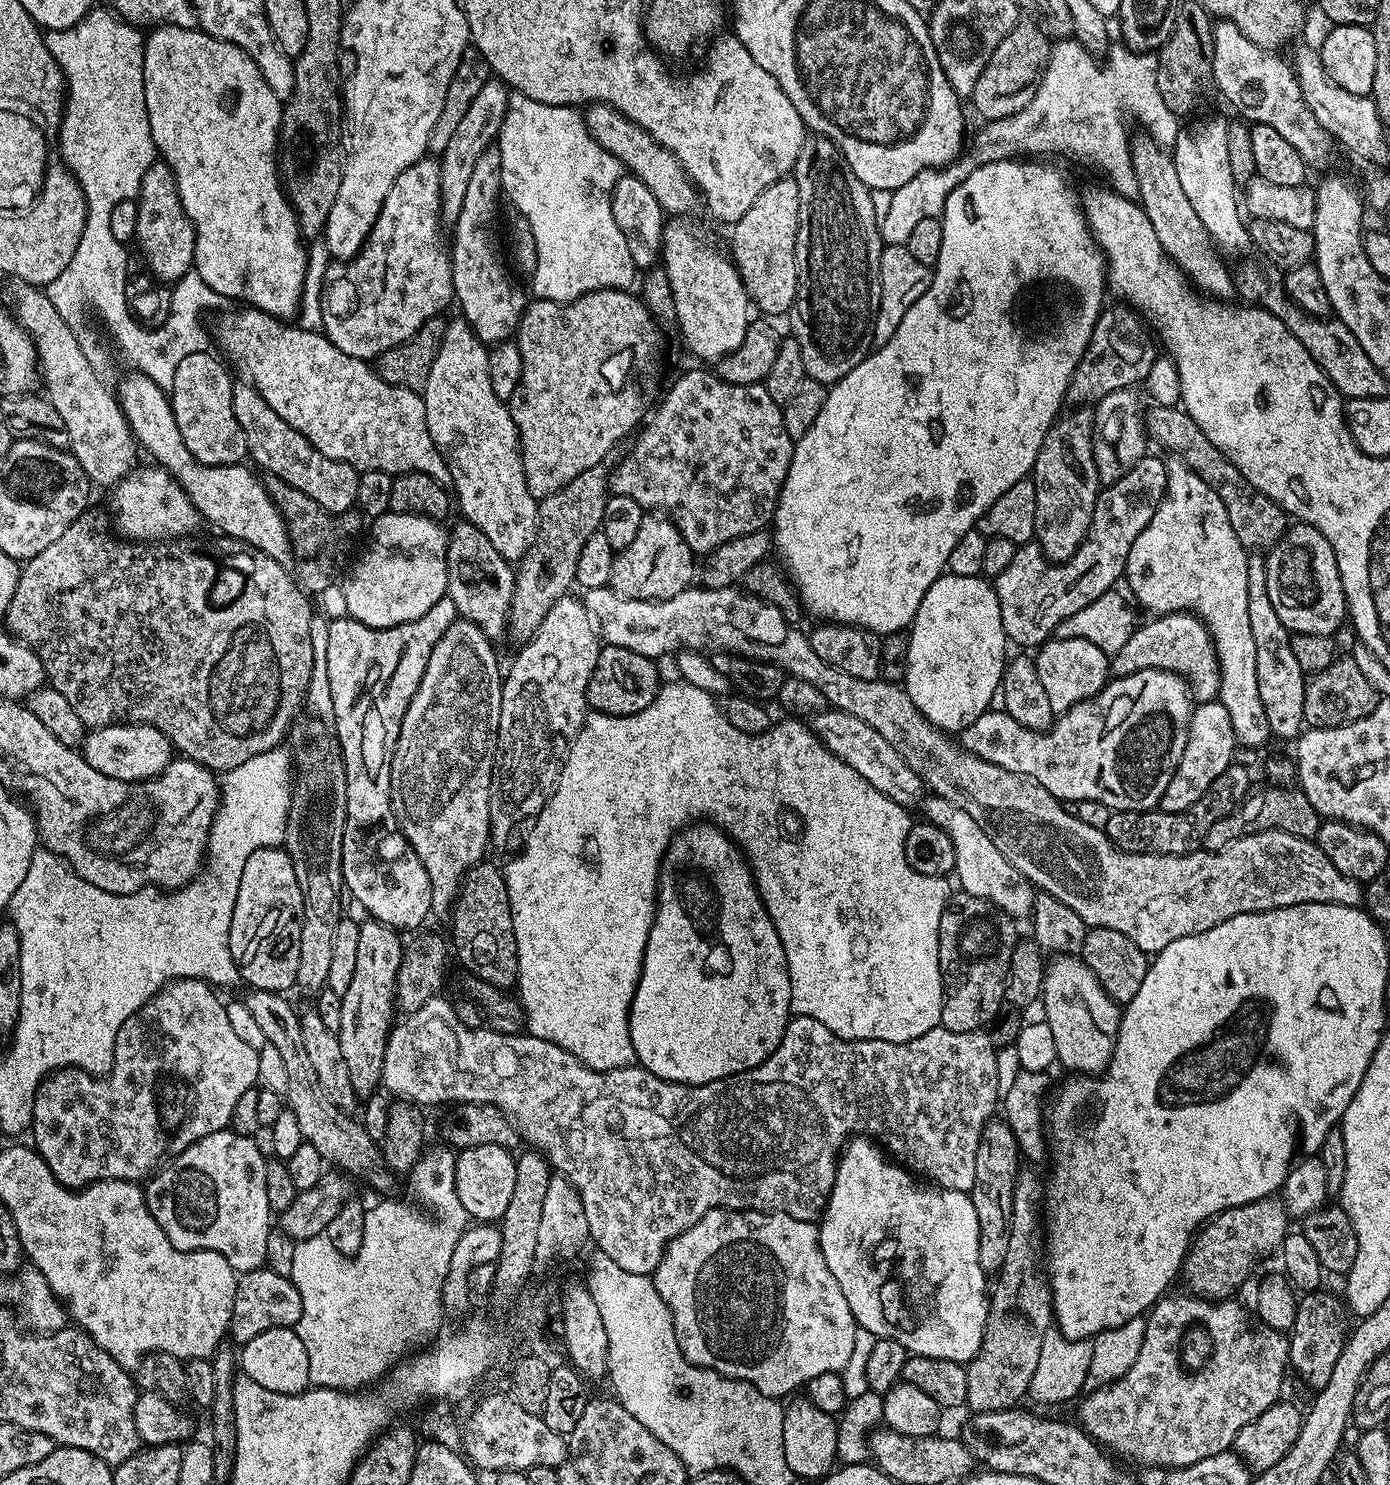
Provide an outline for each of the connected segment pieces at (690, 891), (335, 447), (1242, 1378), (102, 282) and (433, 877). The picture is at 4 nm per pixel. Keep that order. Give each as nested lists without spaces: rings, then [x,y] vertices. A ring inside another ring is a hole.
[[[693,822],[681,828],[672,837],[663,858],[660,859],[660,875],[656,877],[656,913],[646,942],[640,981],[628,1011],[628,1029],[639,1067],[675,1084],[705,1084],[727,1076],[737,1076],[739,1072],[766,1062],[766,1058],[770,1058],[770,1054],[778,1050],[791,1012],[790,974],[786,954],[782,950],[782,938],[778,938],[778,930],[770,914],[764,909],[756,882],[752,878],[752,869],[744,859],[743,852],[737,848],[735,840],[724,829],[716,827],[715,823]]]
[[[244,306],[241,309],[240,314],[228,314],[219,320],[216,332],[214,328],[215,341],[217,338],[225,352],[223,355],[248,374],[249,383],[266,398],[266,404],[303,434],[324,457],[346,462],[357,470],[382,470],[393,474],[421,472],[430,474],[430,478],[442,485],[451,485],[448,464],[426,426],[426,406],[421,393],[388,384],[369,361],[342,354],[321,331],[305,331],[259,308]]]
[[[1195,1294],[1172,1295],[1161,1296],[1147,1313],[1142,1350],[1138,1350],[1138,1358],[1127,1374],[1105,1388],[1089,1391],[1079,1401],[1080,1428],[1113,1457],[1132,1459],[1144,1468],[1185,1468],[1229,1451],[1238,1430],[1281,1399],[1284,1371],[1290,1368],[1287,1339],[1276,1331],[1255,1336],[1238,1305],[1205,1300]]]
[[[100,6],[93,7],[92,11],[88,13],[84,19],[79,20],[72,28],[64,28],[61,32],[53,32],[47,37],[46,43],[50,54],[56,60],[56,64],[60,67],[64,74],[64,83],[66,85],[66,103],[63,105],[64,121],[60,124],[60,142],[58,141],[58,156],[61,160],[64,159],[67,171],[71,172],[76,177],[80,184],[80,189],[84,191],[84,201],[88,203],[88,217],[86,218],[86,226],[82,230],[82,238],[78,250],[74,250],[74,258],[70,258],[70,266],[66,266],[66,270],[62,270],[62,274],[58,274],[58,278],[54,278],[54,282],[47,285],[46,291],[50,302],[54,302],[54,308],[58,310],[58,314],[62,314],[62,318],[66,323],[73,326],[80,326],[84,320],[84,311],[87,308],[93,308],[102,319],[108,323],[108,328],[112,331],[112,336],[116,339],[116,344],[120,347],[120,352],[126,359],[132,363],[131,367],[138,372],[144,372],[150,379],[157,384],[159,388],[168,390],[172,387],[172,379],[174,378],[174,370],[178,370],[178,362],[182,362],[182,358],[186,358],[186,354],[198,354],[205,351],[209,347],[208,338],[210,342],[210,332],[204,329],[204,324],[200,321],[200,315],[203,314],[207,308],[216,308],[222,304],[222,297],[214,290],[210,290],[210,286],[206,286],[206,282],[202,282],[200,275],[196,271],[188,272],[181,280],[175,281],[172,288],[172,313],[166,318],[164,324],[158,325],[156,328],[145,328],[132,312],[128,309],[126,302],[126,294],[124,293],[124,283],[128,281],[130,269],[128,269],[128,256],[125,245],[118,242],[118,238],[114,238],[114,234],[110,234],[110,214],[114,211],[114,206],[123,200],[136,200],[140,194],[140,187],[142,186],[142,178],[146,174],[146,170],[150,170],[150,166],[157,163],[158,153],[156,151],[156,143],[150,134],[150,122],[146,114],[146,98],[144,97],[144,41],[145,37],[142,35],[141,29],[134,24],[128,24],[124,20],[119,19],[115,12],[109,10],[107,7],[100,8]]]
[[[457,618],[438,638],[438,646],[430,650],[430,662],[426,662],[426,670],[422,674],[422,682],[418,682],[418,690],[402,718],[400,733],[396,739],[396,749],[392,755],[392,773],[390,774],[390,790],[392,791],[392,812],[396,815],[396,823],[399,824],[404,837],[410,842],[414,854],[422,862],[426,874],[430,878],[430,890],[432,891],[432,912],[435,915],[447,917],[452,911],[452,905],[456,903],[456,894],[460,891],[460,881],[476,864],[485,859],[484,851],[490,848],[490,782],[492,781],[492,759],[496,753],[496,727],[500,717],[500,690],[502,687],[502,664],[496,661],[496,652],[493,641],[474,622],[463,618]]]

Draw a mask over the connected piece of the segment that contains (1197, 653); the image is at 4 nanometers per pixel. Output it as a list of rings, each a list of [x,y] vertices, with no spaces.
[[[1168,612],[1149,620],[1152,620],[1149,624],[1137,626],[1122,650],[1111,653],[1111,675],[1129,676],[1138,674],[1138,670],[1161,668],[1163,672],[1173,672],[1188,681],[1188,689],[1196,704],[1217,699],[1220,694],[1220,659],[1207,624],[1191,612]]]

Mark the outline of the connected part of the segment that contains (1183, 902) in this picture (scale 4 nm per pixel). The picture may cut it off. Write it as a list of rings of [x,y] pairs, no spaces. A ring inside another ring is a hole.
[[[610,586],[585,588],[582,601],[604,644],[622,646],[626,650],[634,650],[634,654],[653,658],[661,658],[667,652],[675,653],[677,650],[730,652],[734,656],[744,656],[747,660],[773,664],[788,676],[810,682],[810,686],[822,690],[835,711],[854,714],[854,718],[862,718],[866,726],[874,726],[874,730],[878,730],[878,734],[882,734],[882,738],[886,738],[886,742],[890,742],[890,746],[902,754],[910,770],[920,775],[920,779],[935,795],[966,811],[969,821],[976,823],[988,835],[987,843],[992,848],[1002,850],[1002,858],[1006,858],[1006,862],[1010,862],[1010,866],[1014,866],[1014,870],[1022,873],[1039,891],[1049,892],[1058,898],[1058,902],[1066,902],[1066,906],[1070,906],[1070,910],[1074,910],[1074,914],[1078,914],[1078,918],[1082,918],[1086,925],[1126,934],[1126,938],[1130,938],[1130,942],[1137,944],[1143,952],[1161,952],[1170,946],[1170,942],[1178,942],[1178,938],[1202,934],[1202,930],[1210,930],[1238,914],[1278,910],[1295,904],[1341,904],[1347,908],[1363,905],[1364,888],[1357,880],[1346,878],[1346,874],[1337,870],[1312,840],[1303,840],[1300,836],[1286,834],[1282,830],[1240,836],[1217,852],[1197,850],[1181,856],[1157,852],[1123,852],[1112,843],[1103,828],[1086,826],[1086,822],[1077,818],[1075,811],[1068,809],[1067,812],[1064,809],[1067,807],[1052,796],[1050,790],[1038,786],[1038,782],[1010,770],[1002,770],[1002,766],[994,766],[994,762],[986,762],[960,747],[949,733],[935,728],[920,713],[918,706],[910,702],[907,690],[899,683],[879,678],[854,678],[854,674],[846,674],[830,666],[830,662],[822,662],[822,658],[814,654],[814,646],[810,646],[807,635],[803,631],[800,633],[799,627],[788,624],[784,612],[778,610],[778,606],[770,606],[756,596],[749,596],[739,587],[689,586],[669,600],[626,598]]]

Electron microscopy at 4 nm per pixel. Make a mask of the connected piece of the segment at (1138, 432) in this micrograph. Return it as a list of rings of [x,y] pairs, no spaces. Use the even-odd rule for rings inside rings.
[[[1132,388],[1114,390],[1103,396],[1095,405],[1092,453],[1101,485],[1107,486],[1118,482],[1118,478],[1122,478],[1122,474],[1126,474],[1126,470],[1130,470],[1134,462],[1141,460],[1149,451],[1150,441],[1144,430],[1142,407],[1140,408],[1141,393],[1137,392]]]

